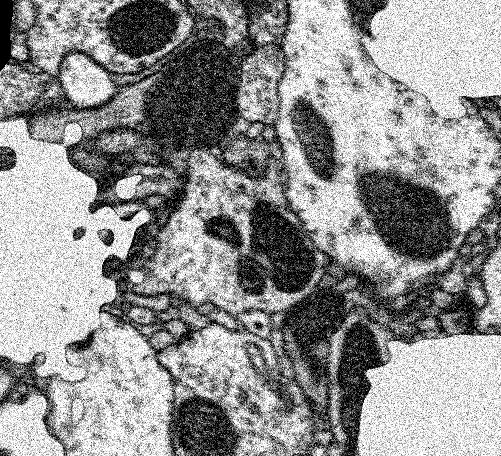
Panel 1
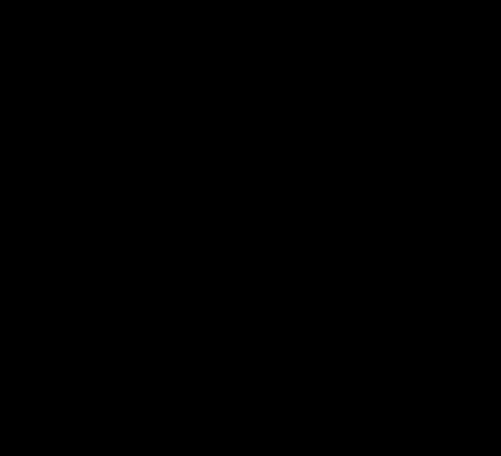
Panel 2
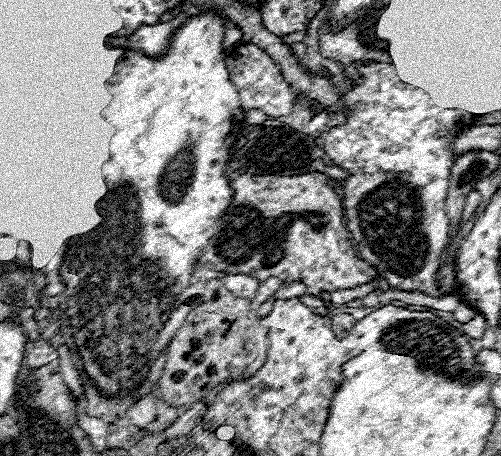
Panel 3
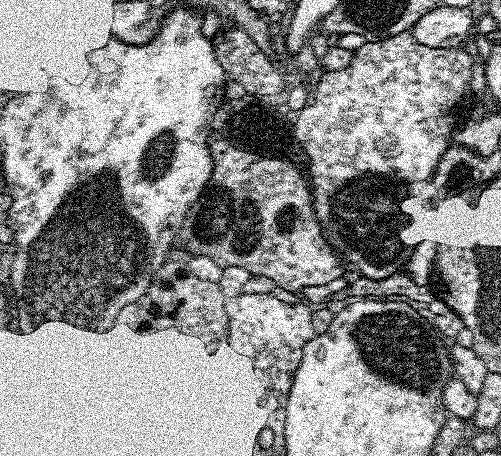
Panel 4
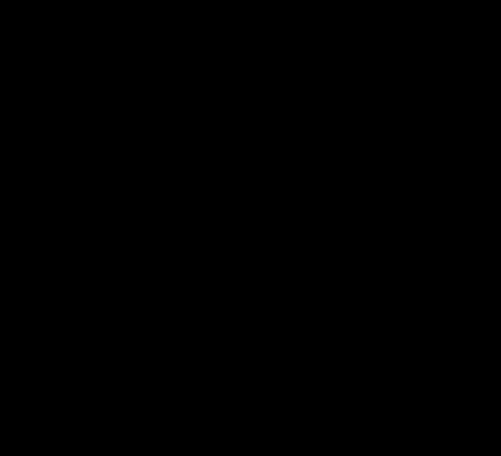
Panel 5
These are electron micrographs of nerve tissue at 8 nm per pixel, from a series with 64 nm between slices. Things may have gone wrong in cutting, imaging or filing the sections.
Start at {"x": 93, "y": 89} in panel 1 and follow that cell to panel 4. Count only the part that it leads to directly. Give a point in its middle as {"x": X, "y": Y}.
{"x": 443, "y": 27}

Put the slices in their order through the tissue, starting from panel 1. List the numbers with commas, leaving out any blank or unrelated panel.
1, 3, 4

